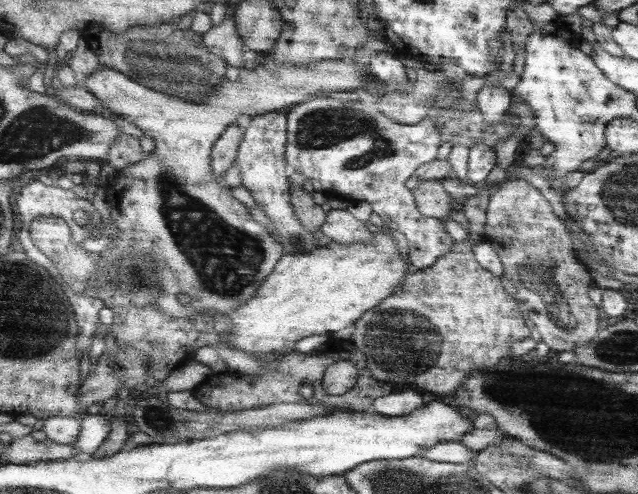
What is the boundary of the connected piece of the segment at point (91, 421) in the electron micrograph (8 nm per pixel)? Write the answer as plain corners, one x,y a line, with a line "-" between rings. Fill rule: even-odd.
97,413
81,419
81,423
82,430
74,442
75,449
81,453
82,458
92,457
112,430
112,419

